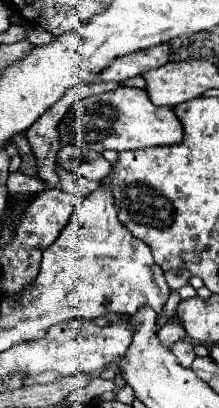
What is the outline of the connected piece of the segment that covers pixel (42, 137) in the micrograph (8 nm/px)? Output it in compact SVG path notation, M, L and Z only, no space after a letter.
M79 85L79 87L71 87L69 91L65 91L65 95L61 97L61 101L53 103L49 111L45 111L29 129L27 129L27 139L29 145L37 157L37 165L39 165L39 179L43 179L49 187L57 187L59 177L55 175L55 157L57 157L57 149L61 149L61 139L59 139L59 121L61 117L83 97L89 97L91 93L91 85Z

